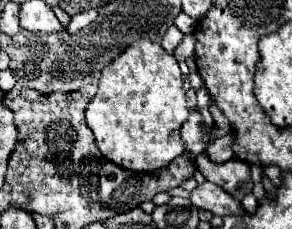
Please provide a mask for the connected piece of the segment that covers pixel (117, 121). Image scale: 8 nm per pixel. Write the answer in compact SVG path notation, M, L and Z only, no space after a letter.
M140 39L102 71L98 93L86 107L86 123L104 159L126 171L152 173L184 153L180 127L188 113L178 61L160 45Z

